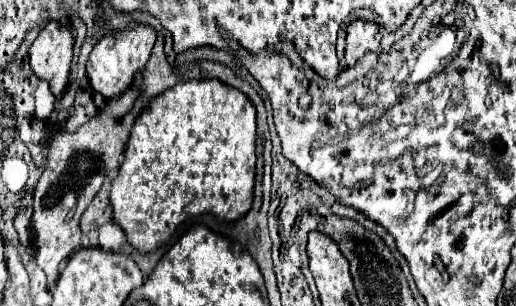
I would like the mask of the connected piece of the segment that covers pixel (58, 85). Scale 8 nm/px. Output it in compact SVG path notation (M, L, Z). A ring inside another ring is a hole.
M51 20L37 36L29 50L29 62L35 76L47 80L51 84L51 92L55 98L61 98L71 70L73 58L73 28L69 22Z

